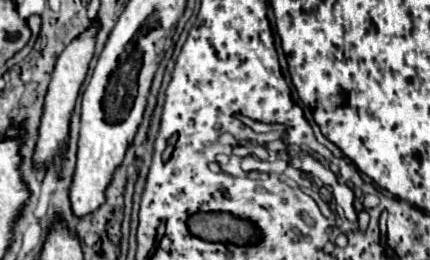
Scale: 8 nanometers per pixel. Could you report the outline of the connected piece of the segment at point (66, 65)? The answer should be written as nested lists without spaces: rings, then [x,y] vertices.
[[[96,26],[86,30],[72,44],[68,44],[66,50],[58,56],[56,68],[52,72],[52,82],[50,82],[50,88],[48,88],[48,94],[46,94],[46,102],[44,102],[44,114],[42,114],[42,124],[40,124],[40,138],[38,138],[36,156],[34,156],[36,168],[40,168],[40,170],[44,170],[50,160],[54,160],[56,152],[62,148],[60,144],[68,140],[68,122],[70,122],[70,116],[72,116],[72,110],[74,110],[74,102],[76,102],[78,90],[80,90],[82,82],[84,82],[90,58],[94,54],[96,30],[98,30]]]

